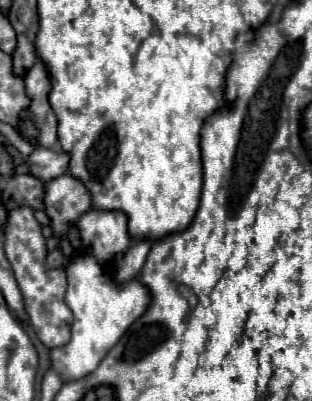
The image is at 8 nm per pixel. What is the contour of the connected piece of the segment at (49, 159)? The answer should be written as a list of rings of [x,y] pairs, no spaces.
[[[36,147],[28,157],[30,173],[42,181],[56,179],[68,171],[70,155],[66,151],[52,151],[48,147]]]

